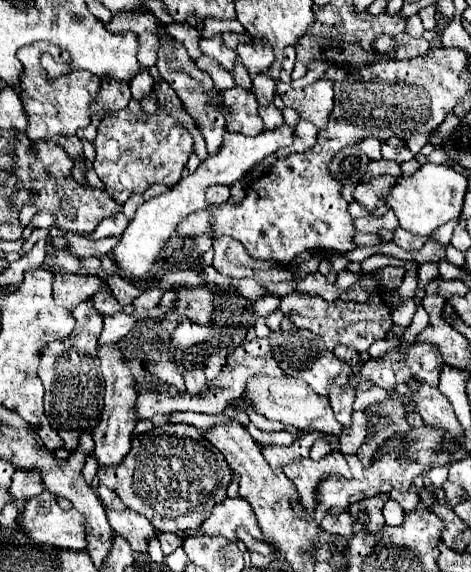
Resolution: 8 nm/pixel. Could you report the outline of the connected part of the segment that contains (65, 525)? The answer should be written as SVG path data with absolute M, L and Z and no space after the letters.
M43 490L43 494L33 496L25 502L25 508L17 520L17 528L19 528L19 532L23 532L31 540L35 540L37 544L51 544L57 548L71 548L71 550L83 550L83 544L85 544L83 516L79 516L79 512L75 512L75 508L61 510L55 496L49 490Z

